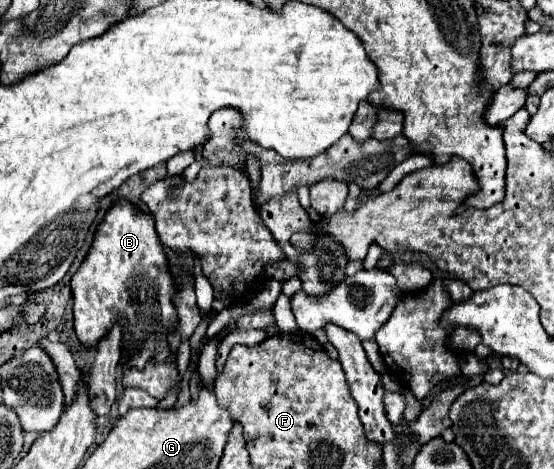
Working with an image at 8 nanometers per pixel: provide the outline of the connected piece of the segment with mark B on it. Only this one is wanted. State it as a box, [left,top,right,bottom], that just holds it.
[71,198,177,368]

